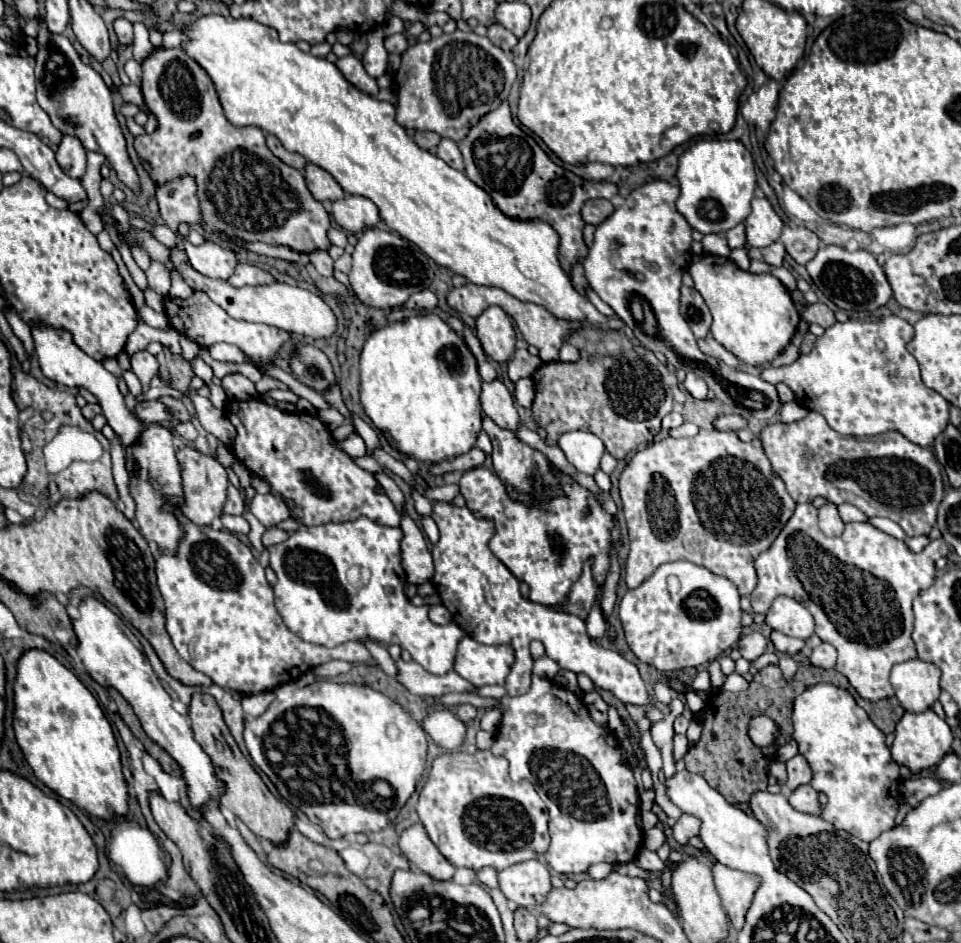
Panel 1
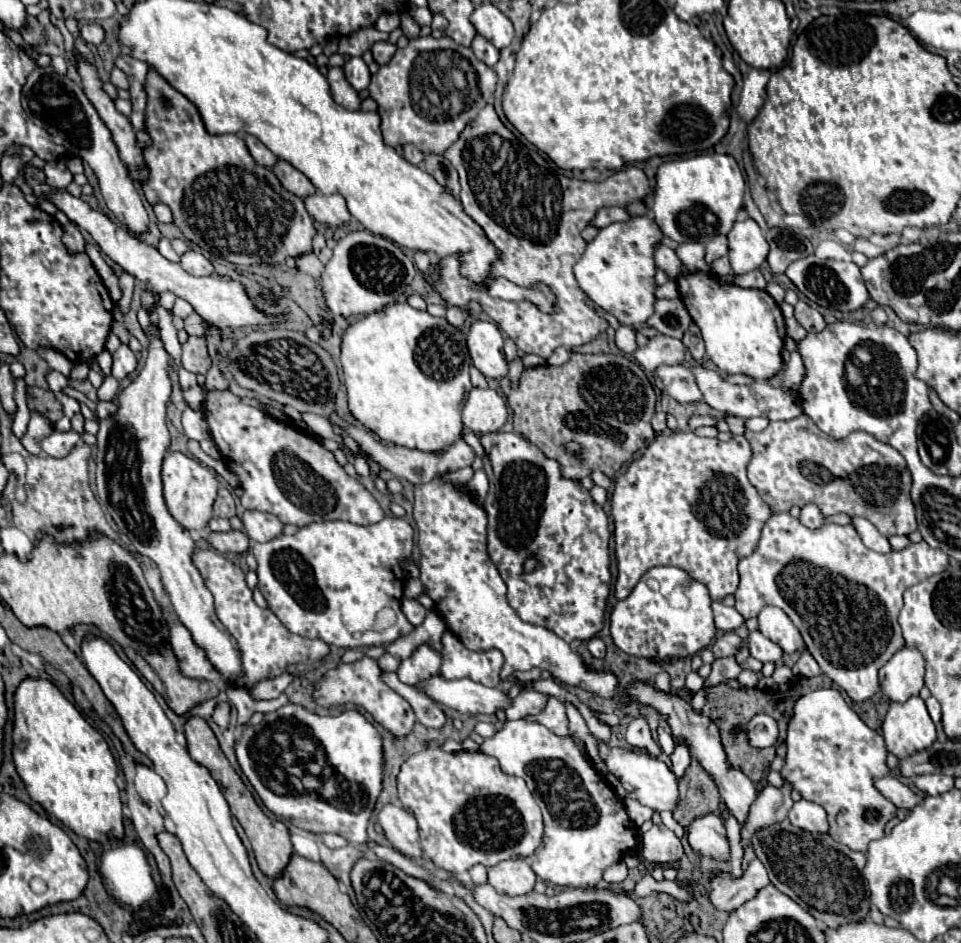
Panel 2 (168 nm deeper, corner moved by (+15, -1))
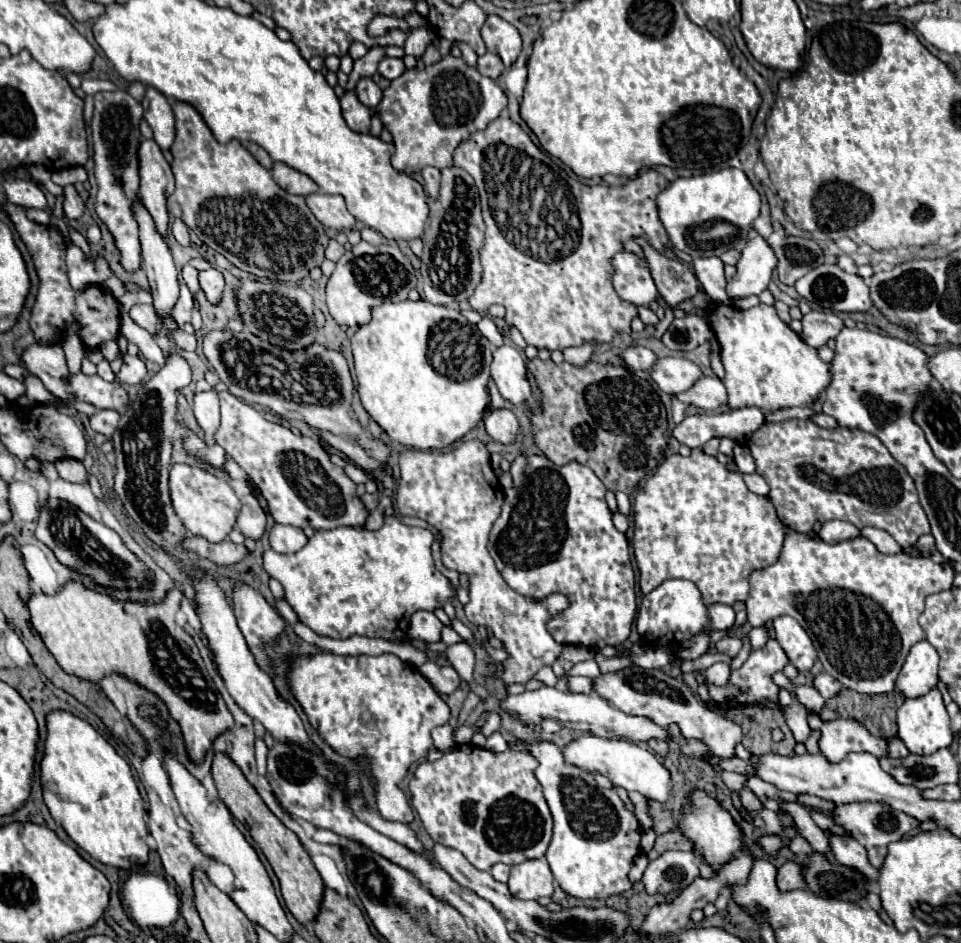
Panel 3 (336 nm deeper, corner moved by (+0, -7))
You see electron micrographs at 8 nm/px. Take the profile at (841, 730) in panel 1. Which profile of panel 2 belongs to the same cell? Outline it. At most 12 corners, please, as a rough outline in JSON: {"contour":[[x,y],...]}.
{"contour":[[837,690],[795,702],[783,778],[867,854],[897,808],[883,736]]}

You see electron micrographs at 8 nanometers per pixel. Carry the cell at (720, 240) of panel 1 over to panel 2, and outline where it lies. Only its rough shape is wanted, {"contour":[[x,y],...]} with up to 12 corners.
{"contour":[[685,242],[675,250],[689,272],[707,274],[705,246]]}

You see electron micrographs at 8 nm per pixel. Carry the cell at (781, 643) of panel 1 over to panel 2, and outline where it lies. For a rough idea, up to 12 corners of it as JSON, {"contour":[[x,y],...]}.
{"contour":[[759,630],[749,634],[749,654],[763,664],[777,662],[783,650]]}

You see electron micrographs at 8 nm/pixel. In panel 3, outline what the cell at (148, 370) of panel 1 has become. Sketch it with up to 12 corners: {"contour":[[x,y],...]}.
{"contour":[[118,338],[124,356],[118,380],[122,384],[140,384],[146,366],[138,356],[130,356],[128,340]]}

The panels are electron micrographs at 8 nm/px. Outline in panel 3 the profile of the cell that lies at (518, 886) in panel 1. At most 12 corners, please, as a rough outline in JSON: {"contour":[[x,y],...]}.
{"contour":[[546,858],[512,866],[508,888],[516,898],[552,896]]}

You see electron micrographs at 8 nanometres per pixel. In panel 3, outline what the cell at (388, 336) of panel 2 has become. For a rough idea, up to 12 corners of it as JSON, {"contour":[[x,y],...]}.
{"contour":[[382,304],[352,336],[362,406],[442,450],[490,404],[492,346],[458,310]]}

